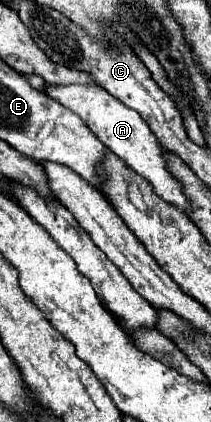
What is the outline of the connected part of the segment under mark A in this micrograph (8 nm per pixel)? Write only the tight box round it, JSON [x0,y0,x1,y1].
[46,85,188,211]

